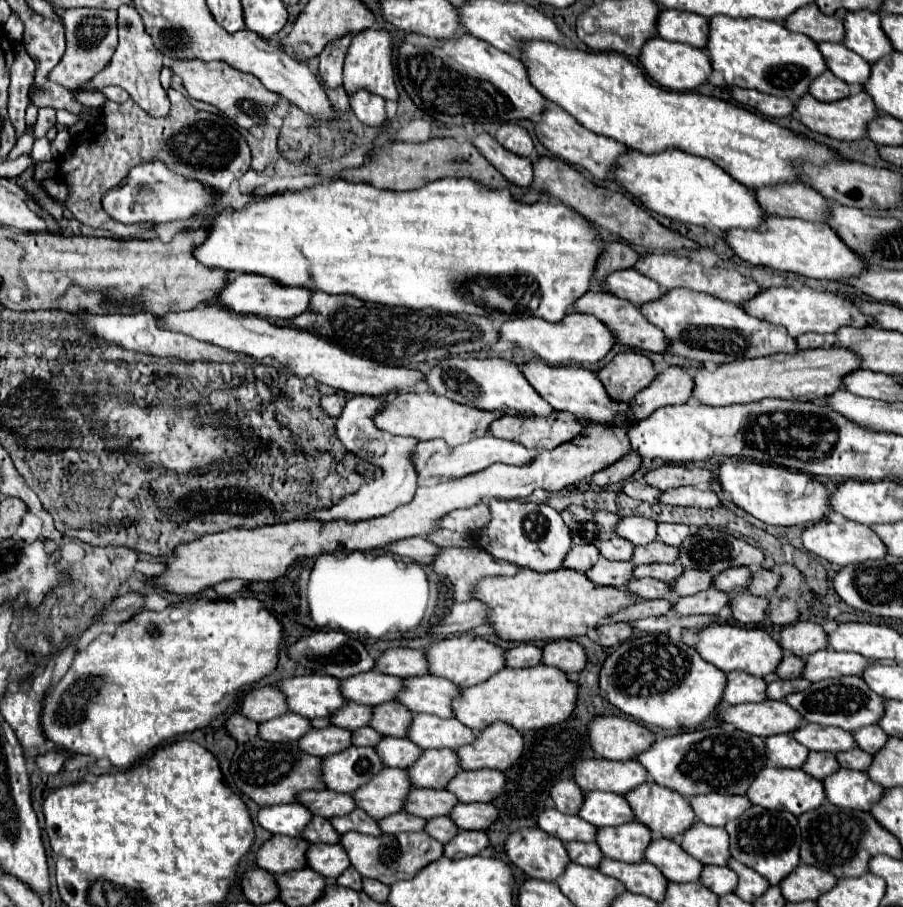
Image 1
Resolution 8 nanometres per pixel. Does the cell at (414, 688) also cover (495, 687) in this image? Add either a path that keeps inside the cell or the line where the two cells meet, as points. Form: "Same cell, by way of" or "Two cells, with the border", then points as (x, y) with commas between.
Two cells, with the border (454, 718), (453, 703), (456, 702), (457, 699), (461, 698), (462, 688)

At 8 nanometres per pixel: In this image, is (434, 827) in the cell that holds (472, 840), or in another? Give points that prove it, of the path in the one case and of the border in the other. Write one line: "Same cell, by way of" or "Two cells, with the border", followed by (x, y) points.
Two cells, with the border (444, 846), (447, 843), (452, 842), (454, 836), (457, 836), (462, 830)

